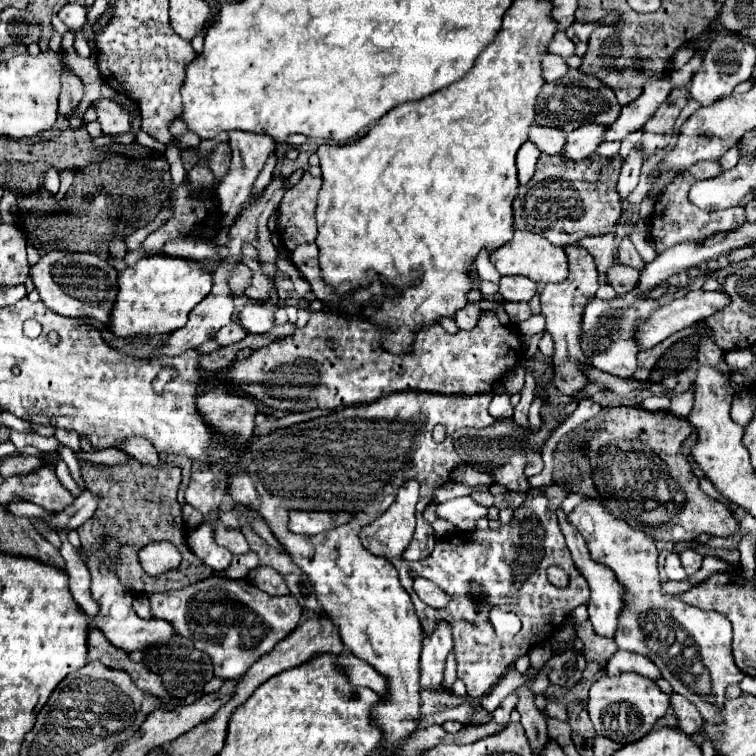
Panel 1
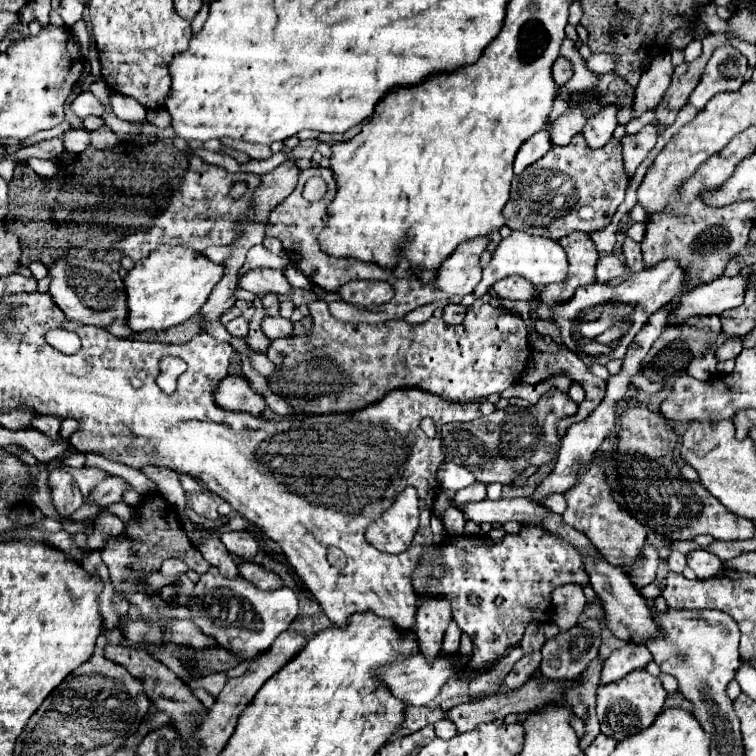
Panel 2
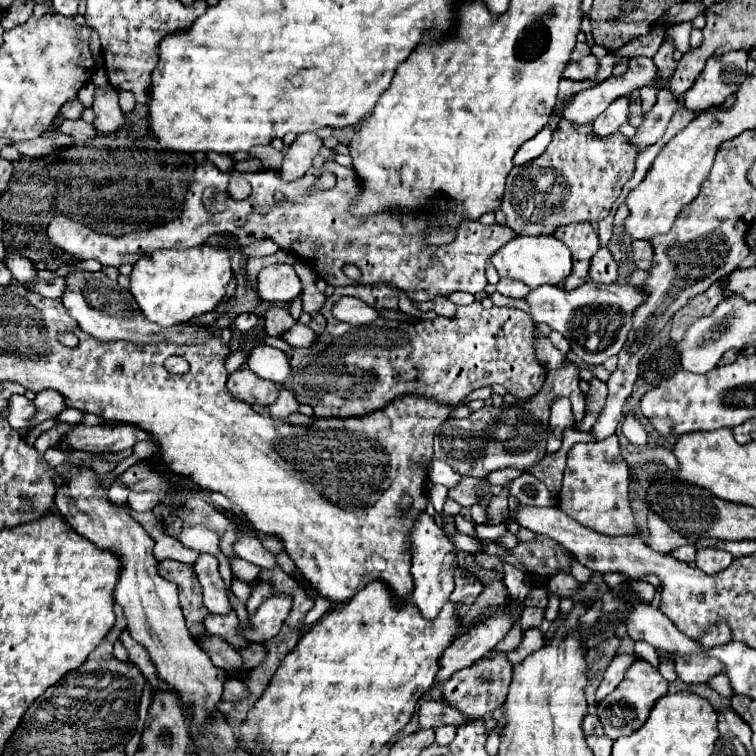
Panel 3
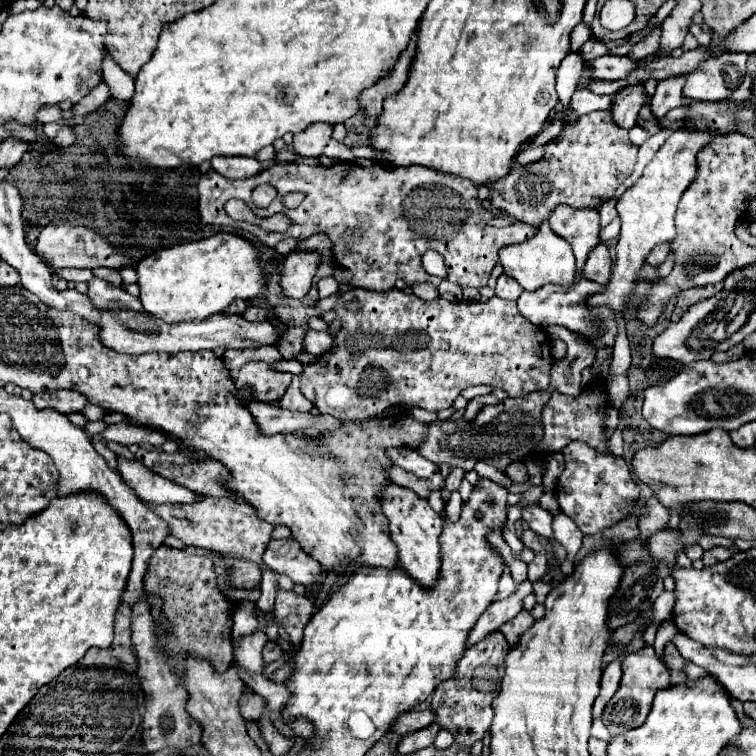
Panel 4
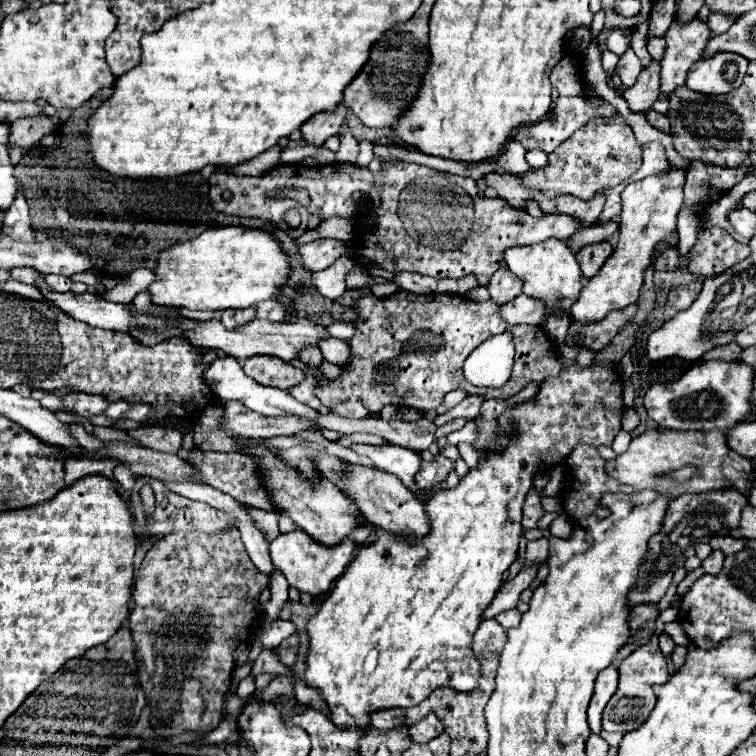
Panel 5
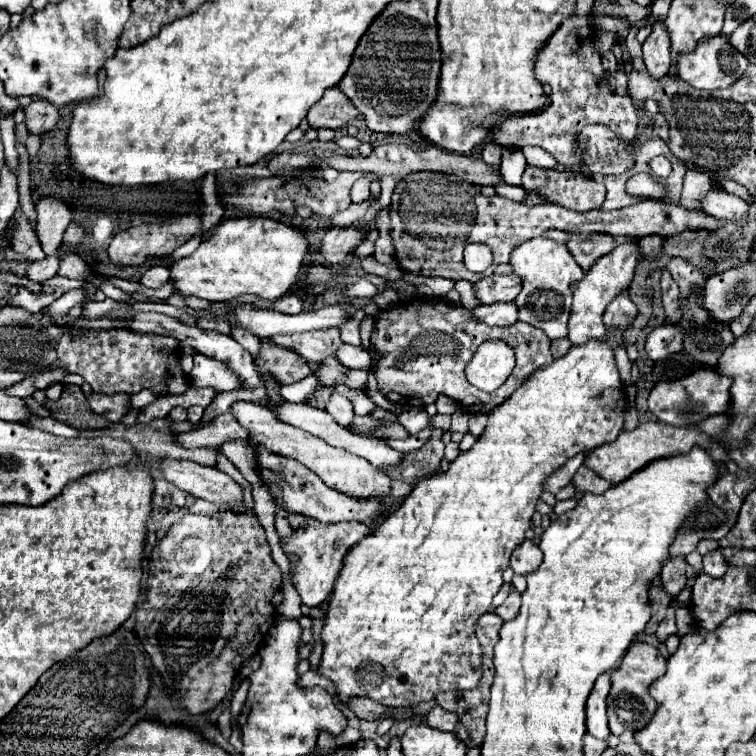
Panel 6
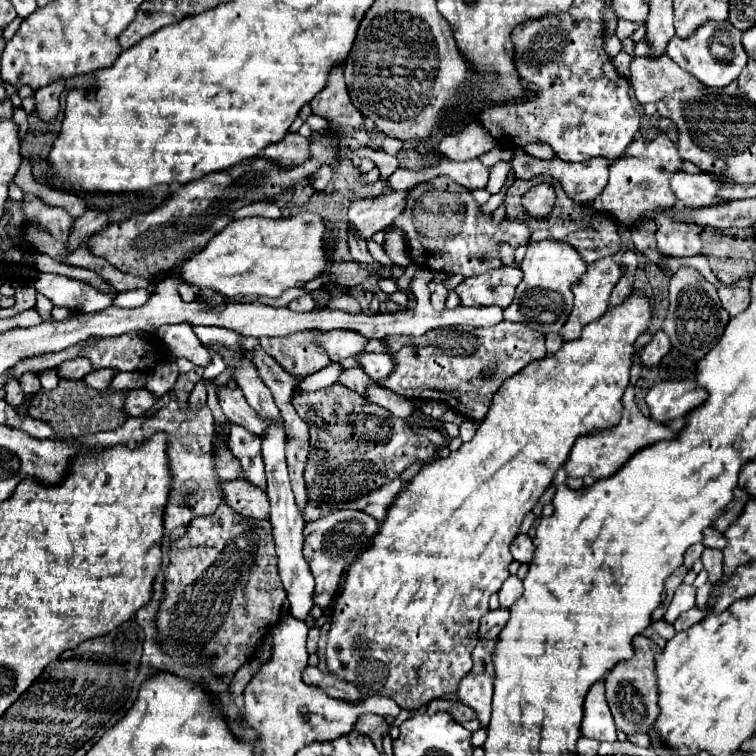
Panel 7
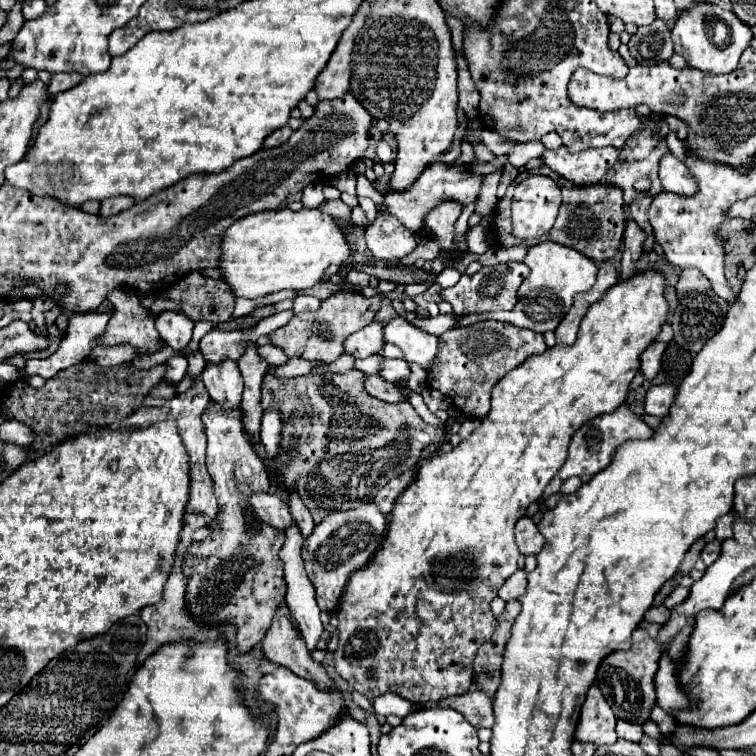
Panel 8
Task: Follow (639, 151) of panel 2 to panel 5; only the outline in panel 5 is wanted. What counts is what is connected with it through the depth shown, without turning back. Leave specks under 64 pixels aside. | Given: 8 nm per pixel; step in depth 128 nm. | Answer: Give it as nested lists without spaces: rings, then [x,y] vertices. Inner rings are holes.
[[[698,18],[680,26],[676,20],[666,32],[666,54],[660,62],[660,94],[670,96],[676,88],[684,86],[688,68],[700,60],[706,42],[710,40],[708,26]]]

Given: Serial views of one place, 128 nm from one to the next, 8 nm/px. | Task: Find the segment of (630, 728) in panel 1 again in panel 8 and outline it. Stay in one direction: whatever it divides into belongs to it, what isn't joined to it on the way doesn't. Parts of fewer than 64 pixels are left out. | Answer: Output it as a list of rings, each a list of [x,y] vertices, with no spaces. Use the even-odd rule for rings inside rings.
[[[636,628],[632,632],[632,648],[628,652],[612,652],[598,668],[598,688],[602,690],[604,698],[608,700],[610,708],[620,720],[644,724],[650,720],[650,710],[656,704],[656,690],[654,690],[654,676],[658,670],[658,662],[662,656],[662,646],[646,630]]]

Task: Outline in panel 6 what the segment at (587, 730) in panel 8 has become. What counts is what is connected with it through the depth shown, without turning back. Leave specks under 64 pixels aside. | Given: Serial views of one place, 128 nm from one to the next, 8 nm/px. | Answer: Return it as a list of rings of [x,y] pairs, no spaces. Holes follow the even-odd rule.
[[[600,674],[594,682],[594,688],[588,696],[586,704],[586,728],[588,734],[594,738],[606,740],[610,736],[608,730],[608,718],[606,718],[606,696],[610,692],[610,674]]]

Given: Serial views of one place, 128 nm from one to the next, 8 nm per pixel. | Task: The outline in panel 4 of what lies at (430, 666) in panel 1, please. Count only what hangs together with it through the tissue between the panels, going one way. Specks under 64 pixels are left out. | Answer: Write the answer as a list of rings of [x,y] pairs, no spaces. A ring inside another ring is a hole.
[[[388,484],[382,490],[382,498],[380,498],[382,510],[390,522],[390,538],[392,542],[398,546],[400,550],[400,566],[410,572],[410,576],[422,586],[422,588],[430,588],[432,584],[436,584],[438,576],[440,576],[440,532],[442,532],[442,518],[428,506],[426,500],[418,498],[412,490],[396,486],[396,484]]]

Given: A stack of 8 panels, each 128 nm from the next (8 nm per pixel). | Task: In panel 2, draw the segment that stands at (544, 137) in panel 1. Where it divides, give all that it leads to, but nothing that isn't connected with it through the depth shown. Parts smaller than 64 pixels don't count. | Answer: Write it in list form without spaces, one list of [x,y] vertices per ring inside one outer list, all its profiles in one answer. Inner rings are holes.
[[[572,102],[572,106],[558,120],[550,124],[550,140],[554,146],[570,144],[572,136],[584,128],[588,118],[582,114],[582,108],[584,108],[582,104]]]

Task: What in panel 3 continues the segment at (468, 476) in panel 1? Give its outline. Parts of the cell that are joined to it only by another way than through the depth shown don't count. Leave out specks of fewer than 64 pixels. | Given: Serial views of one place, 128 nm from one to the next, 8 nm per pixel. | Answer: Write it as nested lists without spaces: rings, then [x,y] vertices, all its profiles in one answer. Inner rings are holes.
[[[432,460],[432,466],[428,468],[428,478],[434,484],[444,484],[446,488],[454,488],[462,480],[462,476],[442,460]]]

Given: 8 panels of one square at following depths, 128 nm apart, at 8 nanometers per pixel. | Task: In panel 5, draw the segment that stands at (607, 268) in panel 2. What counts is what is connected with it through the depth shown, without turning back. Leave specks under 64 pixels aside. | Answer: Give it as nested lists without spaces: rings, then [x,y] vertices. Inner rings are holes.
[[[608,242],[590,244],[590,246],[584,246],[582,250],[578,250],[576,258],[578,258],[578,264],[582,268],[584,278],[596,276],[596,272],[604,266],[604,262],[608,260],[610,254],[612,254],[612,246]]]

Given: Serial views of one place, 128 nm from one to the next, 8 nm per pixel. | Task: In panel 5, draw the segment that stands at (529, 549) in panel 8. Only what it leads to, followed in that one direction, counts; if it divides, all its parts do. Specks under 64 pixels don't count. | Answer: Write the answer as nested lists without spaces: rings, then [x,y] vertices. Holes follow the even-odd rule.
[[[532,566],[532,568],[522,568],[520,574],[516,574],[508,584],[504,584],[504,588],[496,594],[496,598],[492,600],[492,604],[486,608],[486,612],[482,614],[482,620],[490,620],[496,618],[500,612],[508,610],[508,608],[516,608],[520,602],[520,594],[530,586],[530,582],[534,580],[534,576],[538,574],[540,566]]]

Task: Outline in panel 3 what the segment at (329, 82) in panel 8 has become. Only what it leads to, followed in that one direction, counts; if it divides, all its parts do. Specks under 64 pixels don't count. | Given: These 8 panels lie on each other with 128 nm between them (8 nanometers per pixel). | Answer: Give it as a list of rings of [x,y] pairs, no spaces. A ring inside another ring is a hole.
[[[300,134],[296,142],[288,148],[284,154],[282,166],[280,166],[280,178],[282,180],[296,180],[308,172],[312,166],[312,158],[322,148],[322,140],[316,134]]]

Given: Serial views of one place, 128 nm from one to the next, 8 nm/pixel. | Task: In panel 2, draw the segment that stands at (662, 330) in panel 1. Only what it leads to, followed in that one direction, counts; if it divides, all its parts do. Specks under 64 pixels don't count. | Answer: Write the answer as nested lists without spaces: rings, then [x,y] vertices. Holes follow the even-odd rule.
[[[742,274],[734,278],[718,278],[708,284],[698,284],[696,288],[684,292],[678,298],[668,324],[678,326],[690,316],[722,314],[726,310],[740,306],[744,300],[746,284],[748,284],[748,278]]]

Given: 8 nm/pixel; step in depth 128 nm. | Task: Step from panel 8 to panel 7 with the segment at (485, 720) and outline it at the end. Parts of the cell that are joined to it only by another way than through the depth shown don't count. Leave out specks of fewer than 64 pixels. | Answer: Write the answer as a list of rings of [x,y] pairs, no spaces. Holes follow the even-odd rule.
[[[432,700],[428,704],[428,714],[432,712],[448,712],[458,724],[464,724],[464,728],[468,728],[470,732],[476,732],[480,728],[476,714],[464,706],[462,702],[454,702],[454,700]]]

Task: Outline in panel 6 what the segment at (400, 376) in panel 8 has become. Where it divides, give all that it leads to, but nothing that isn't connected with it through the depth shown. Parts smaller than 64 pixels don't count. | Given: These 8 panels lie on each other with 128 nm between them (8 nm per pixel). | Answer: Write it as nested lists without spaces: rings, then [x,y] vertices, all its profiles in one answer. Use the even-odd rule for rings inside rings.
[[[342,344],[336,352],[336,360],[340,364],[344,364],[346,368],[370,368],[374,364],[374,358],[370,352],[364,352],[362,348],[356,348],[356,346],[350,346],[350,344]]]

